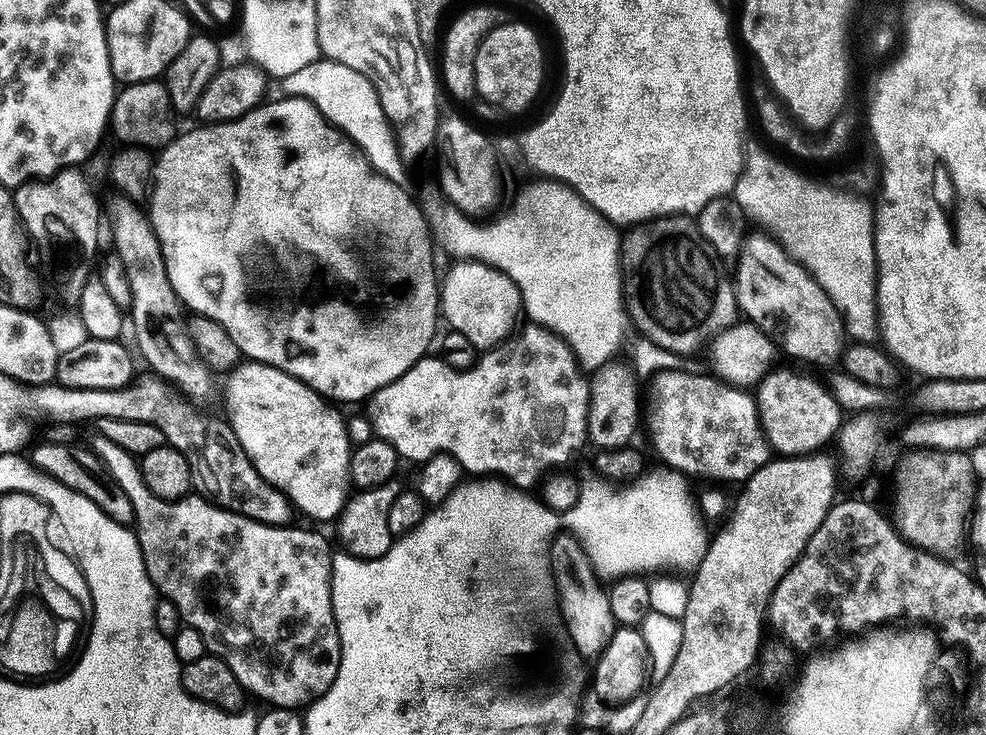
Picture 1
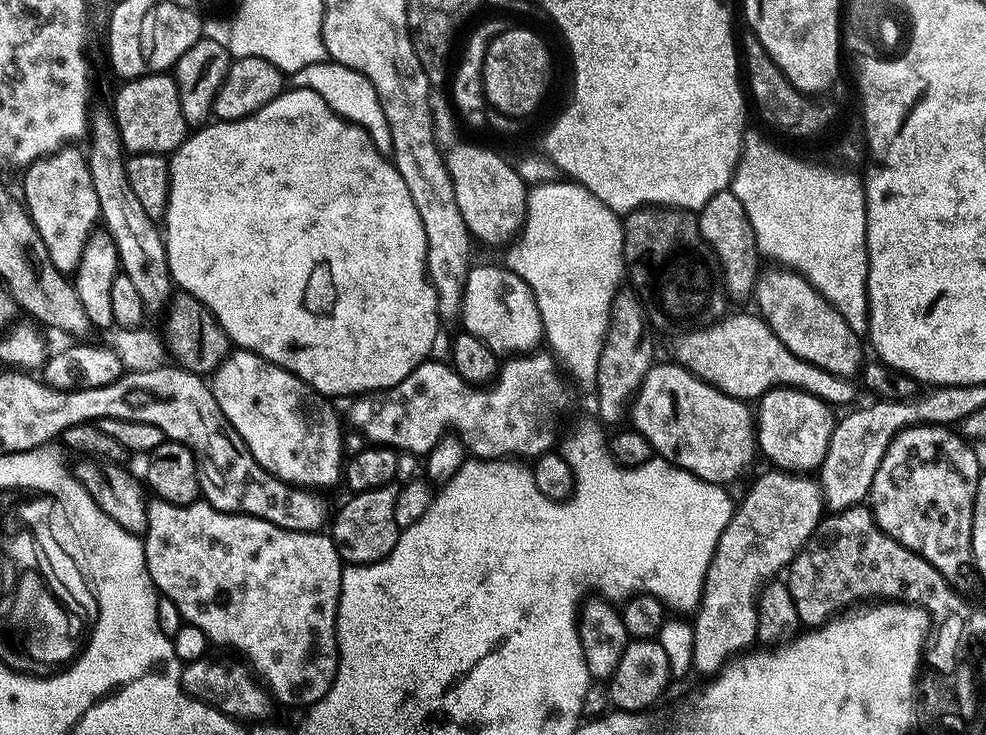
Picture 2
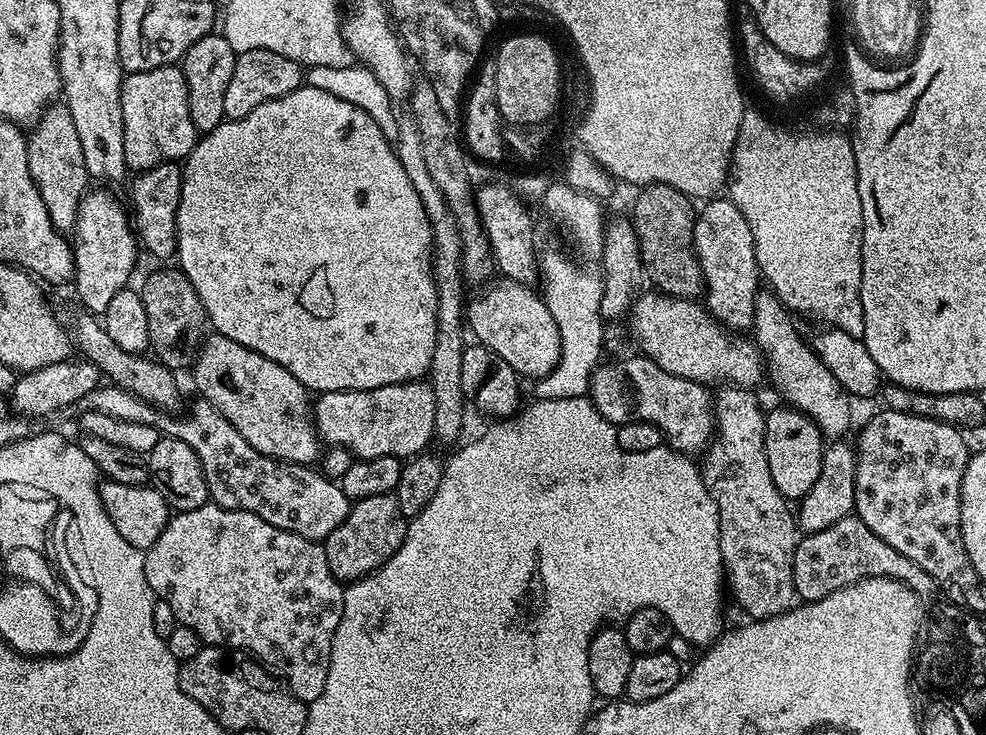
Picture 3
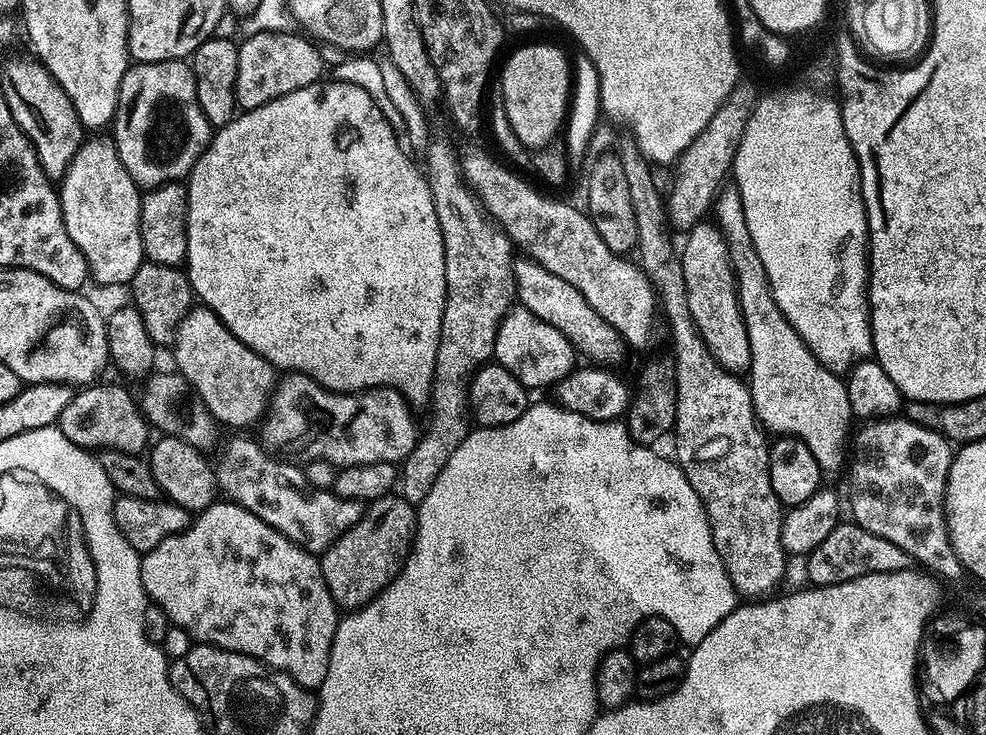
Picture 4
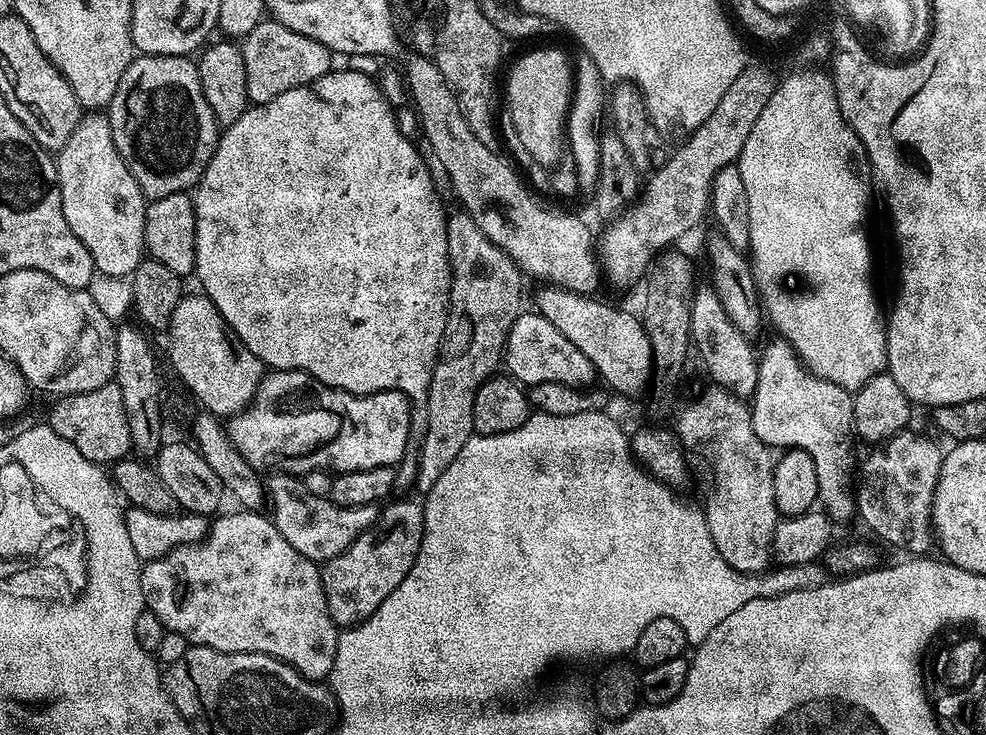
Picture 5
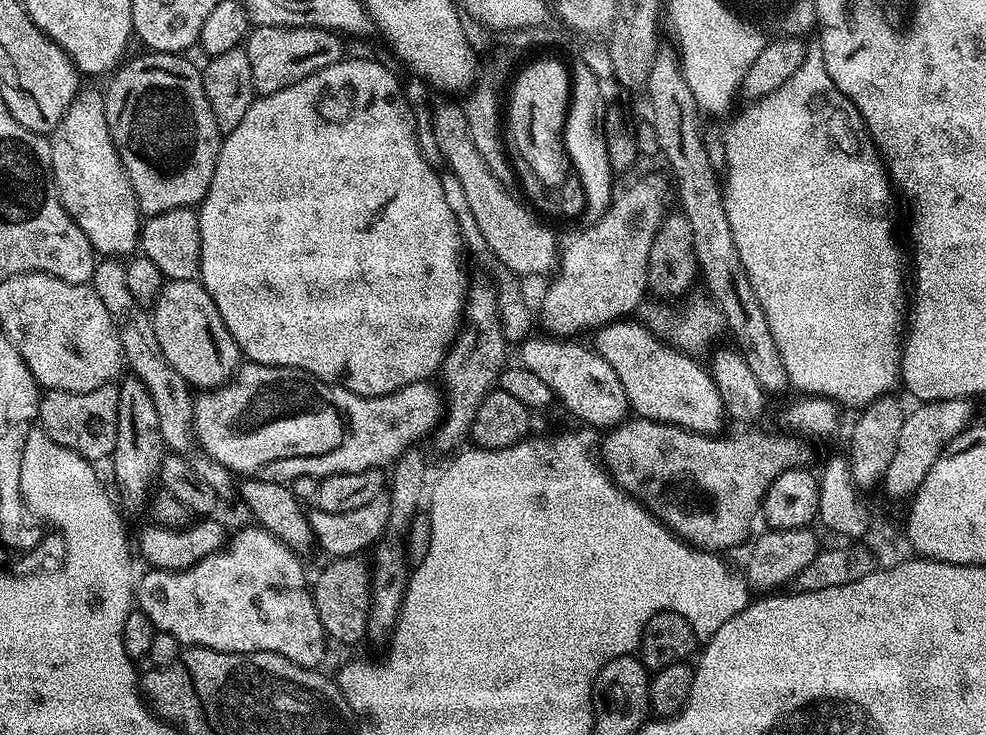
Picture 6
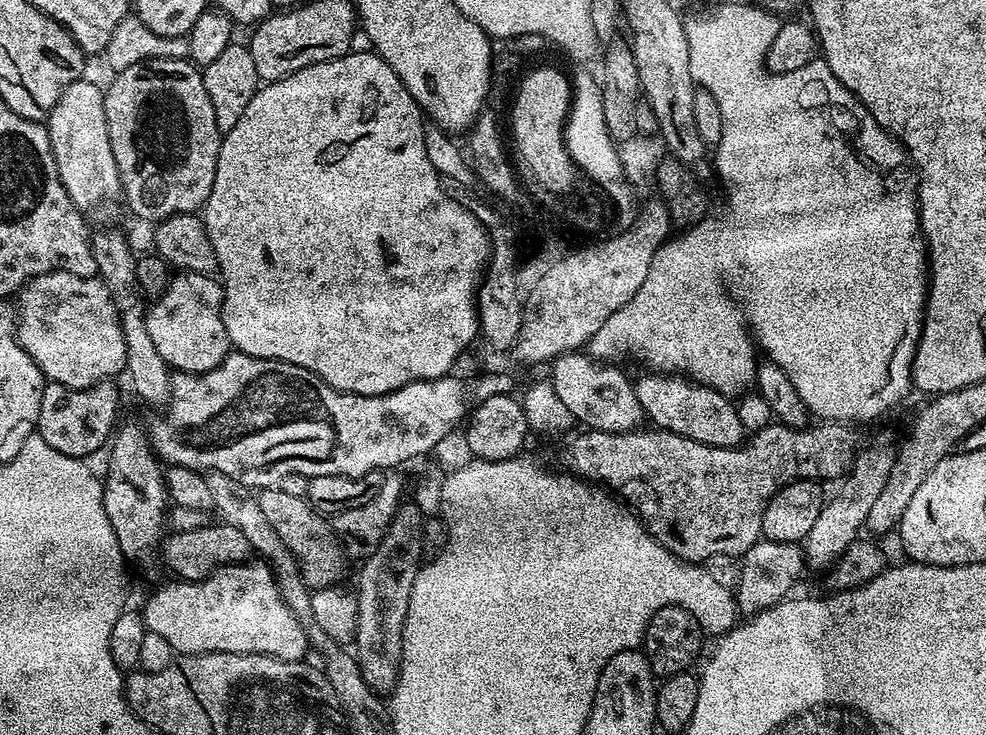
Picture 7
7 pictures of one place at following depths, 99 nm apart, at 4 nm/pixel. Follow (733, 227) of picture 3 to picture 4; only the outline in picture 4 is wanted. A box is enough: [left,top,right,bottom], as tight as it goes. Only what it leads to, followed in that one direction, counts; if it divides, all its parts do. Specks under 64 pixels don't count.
[679,222,751,374]

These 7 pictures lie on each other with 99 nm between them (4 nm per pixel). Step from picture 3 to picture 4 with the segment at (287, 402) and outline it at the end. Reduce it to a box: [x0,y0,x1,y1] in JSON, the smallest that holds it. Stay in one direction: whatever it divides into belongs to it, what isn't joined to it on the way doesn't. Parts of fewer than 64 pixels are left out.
[174,306,278,430]

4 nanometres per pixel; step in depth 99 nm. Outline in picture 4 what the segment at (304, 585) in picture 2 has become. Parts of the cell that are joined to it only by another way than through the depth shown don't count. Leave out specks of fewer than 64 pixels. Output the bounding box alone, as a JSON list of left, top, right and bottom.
[140,502,338,690]

